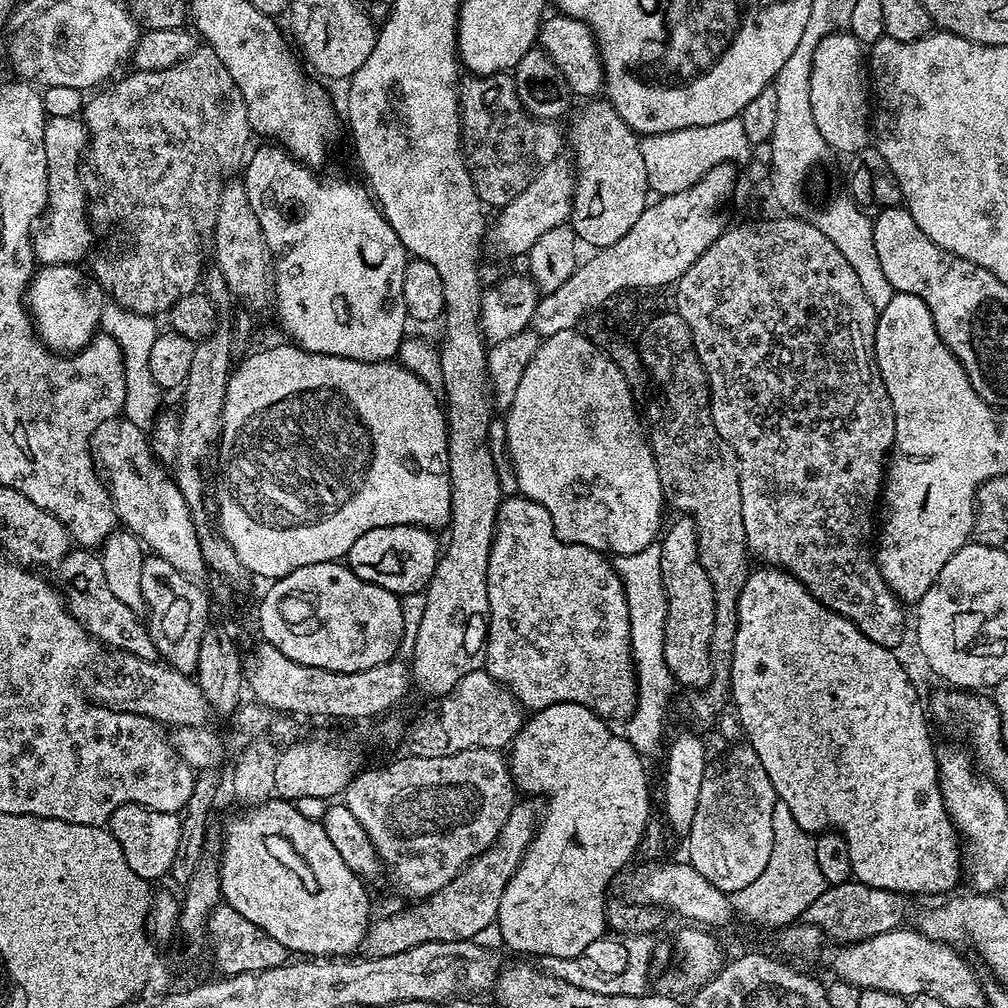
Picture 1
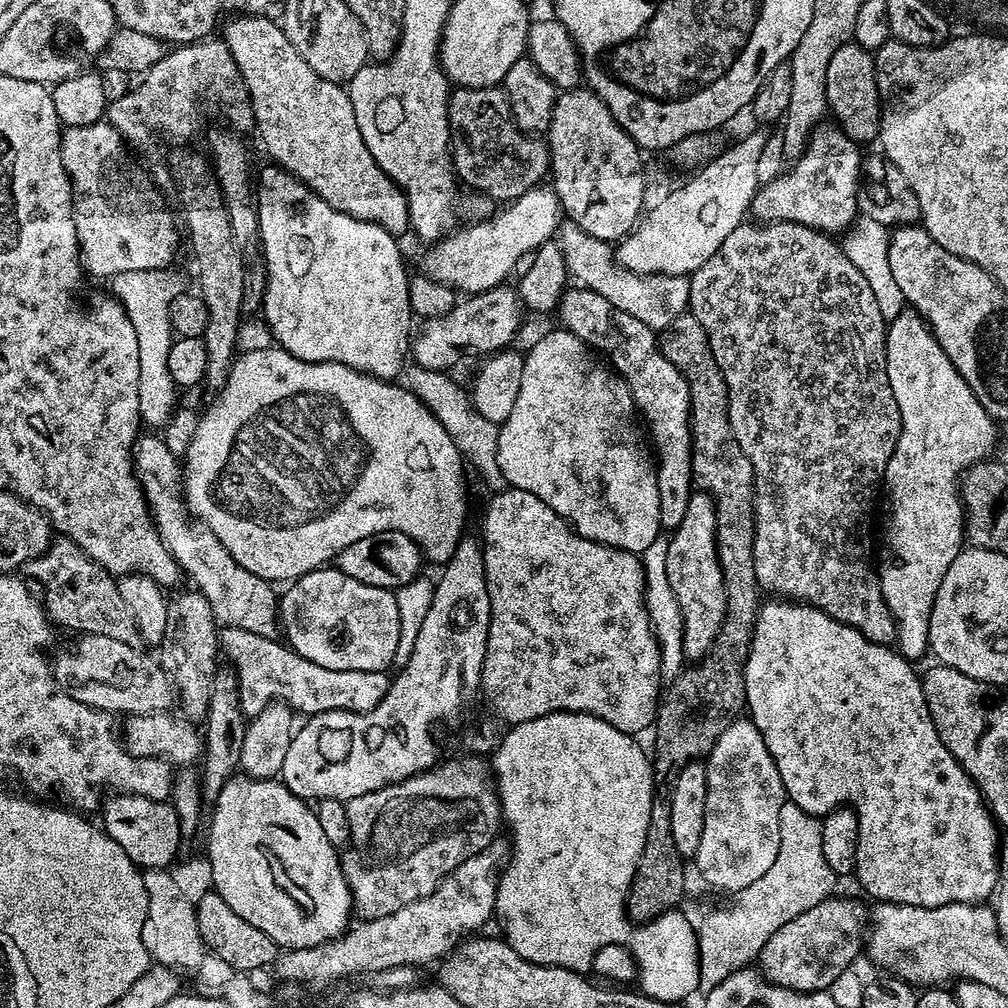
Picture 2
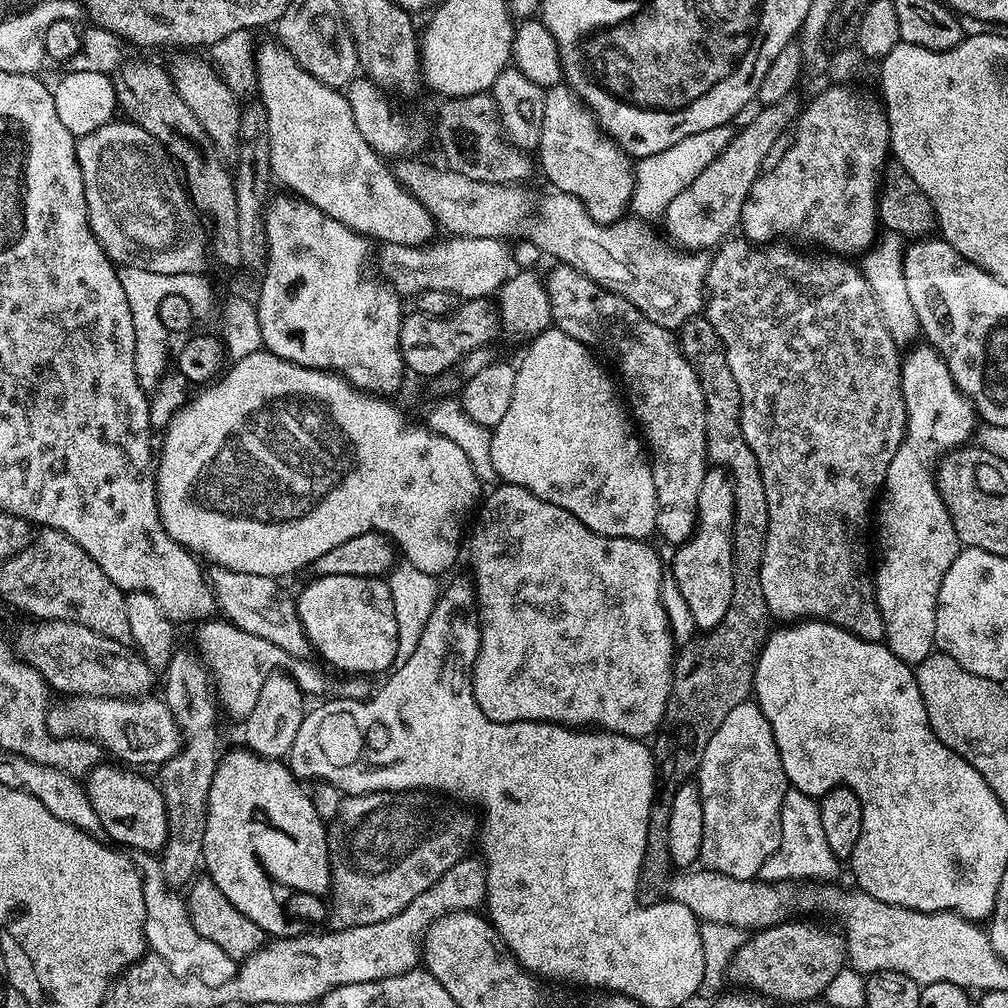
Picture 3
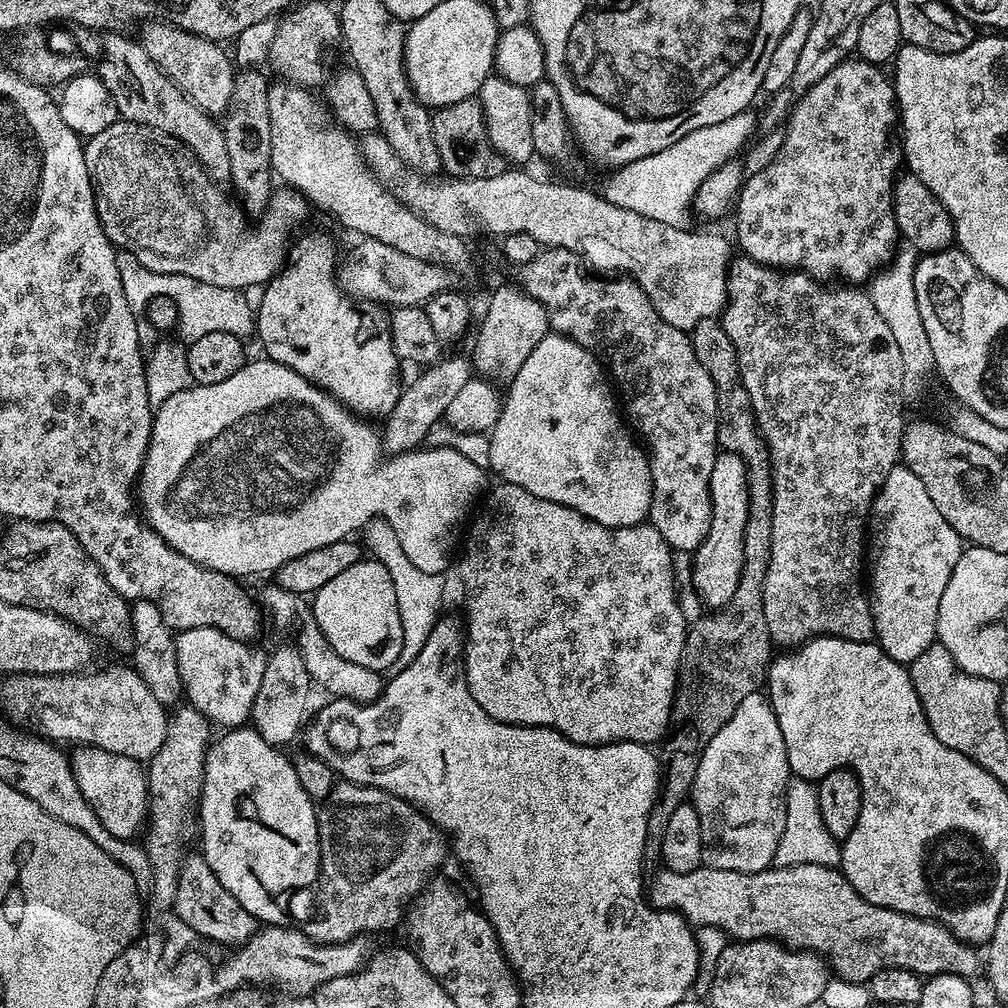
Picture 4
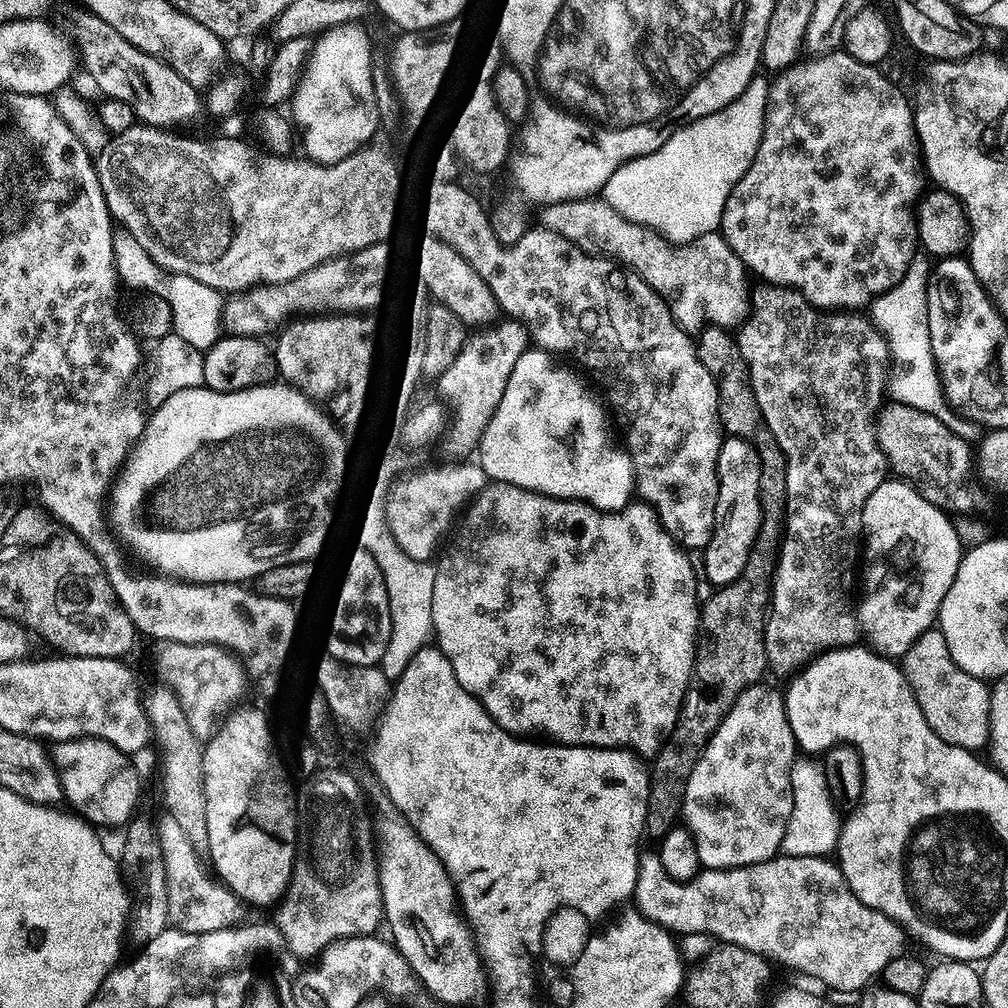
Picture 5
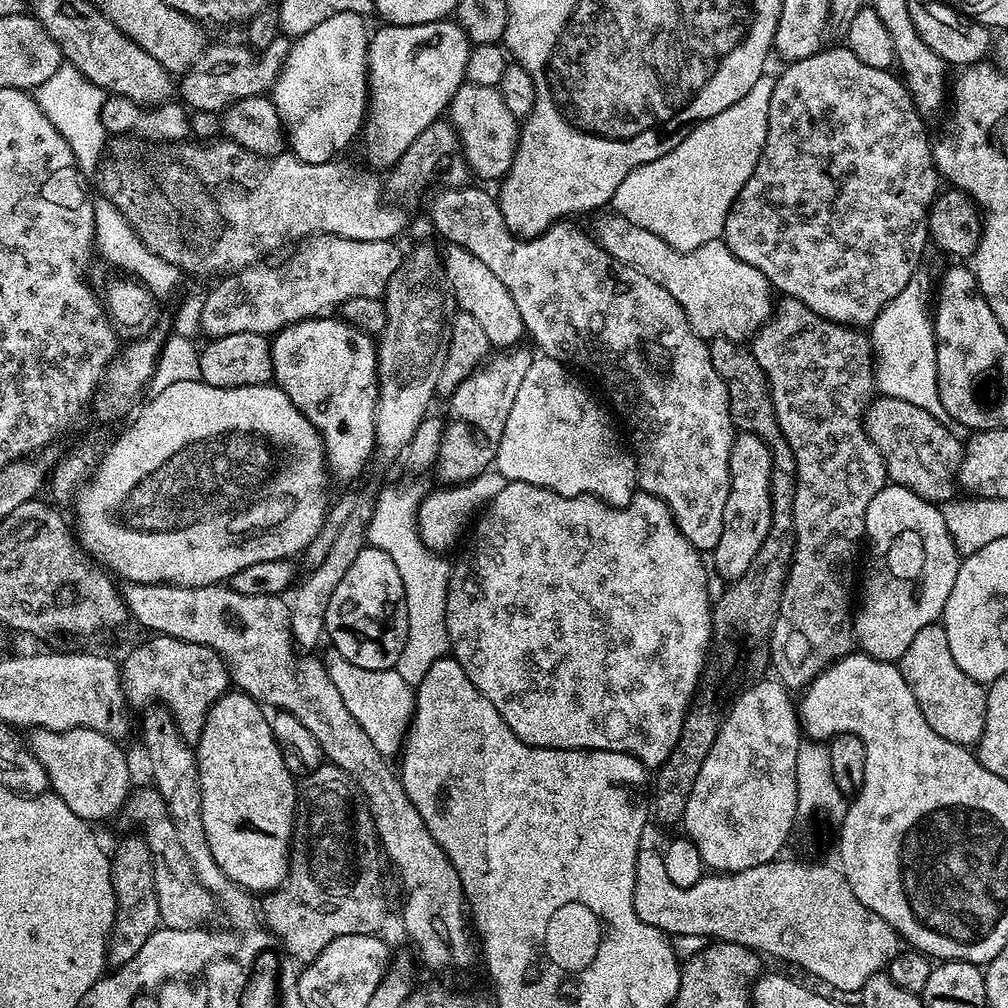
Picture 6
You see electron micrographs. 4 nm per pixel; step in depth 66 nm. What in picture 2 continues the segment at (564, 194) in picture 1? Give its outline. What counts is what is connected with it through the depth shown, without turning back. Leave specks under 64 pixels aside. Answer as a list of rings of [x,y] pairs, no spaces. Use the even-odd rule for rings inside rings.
[[[548,186],[526,190],[526,194],[501,208],[504,209],[501,212],[499,209],[491,218],[472,222],[469,228],[457,227],[451,234],[425,247],[428,249],[420,260],[419,271],[460,294],[485,292],[505,283],[513,275],[514,262],[526,251],[536,251],[551,241],[562,223],[560,200]]]

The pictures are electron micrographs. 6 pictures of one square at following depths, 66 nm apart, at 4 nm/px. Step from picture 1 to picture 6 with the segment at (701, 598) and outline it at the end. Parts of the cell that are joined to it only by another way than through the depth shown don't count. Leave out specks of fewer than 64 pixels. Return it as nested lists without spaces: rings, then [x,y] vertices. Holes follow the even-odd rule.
[[[741,431],[733,435],[730,494],[726,494],[722,538],[718,538],[718,546],[710,553],[711,567],[714,572],[716,567],[717,574],[725,576],[725,581],[731,582],[746,574],[746,570],[750,570],[750,562],[754,562],[754,554],[758,554],[758,550],[762,550],[762,542],[766,542],[766,534],[772,525],[772,459],[774,453],[761,436]]]

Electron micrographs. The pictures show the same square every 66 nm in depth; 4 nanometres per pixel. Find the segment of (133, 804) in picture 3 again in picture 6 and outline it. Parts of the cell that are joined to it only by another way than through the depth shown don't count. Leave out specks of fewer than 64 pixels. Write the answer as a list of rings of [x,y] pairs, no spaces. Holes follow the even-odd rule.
[[[45,728],[31,729],[27,747],[41,763],[48,775],[51,791],[78,818],[89,822],[108,820],[119,813],[128,798],[132,784],[132,772],[128,769],[128,760],[113,737],[89,728],[71,728],[55,732]]]

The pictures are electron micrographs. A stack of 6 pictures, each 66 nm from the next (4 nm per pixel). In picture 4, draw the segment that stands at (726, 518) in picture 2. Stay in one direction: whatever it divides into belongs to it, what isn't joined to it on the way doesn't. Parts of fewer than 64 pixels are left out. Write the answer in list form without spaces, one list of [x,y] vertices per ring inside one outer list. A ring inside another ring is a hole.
[[[716,318],[703,320],[690,329],[690,335],[698,362],[702,362],[706,374],[710,374],[714,382],[717,445],[725,452],[738,454],[748,466],[748,521],[742,542],[742,570],[734,598],[730,598],[726,606],[704,614],[708,616],[696,618],[701,620],[693,619],[684,643],[672,722],[662,741],[664,749],[658,752],[660,788],[648,811],[652,824],[666,825],[674,810],[689,799],[692,783],[698,774],[698,762],[706,746],[710,746],[710,738],[726,726],[742,698],[750,698],[750,694],[757,692],[765,683],[768,665],[774,659],[772,635],[764,613],[764,583],[772,537],[772,470],[768,446],[756,427],[750,394],[746,394],[746,386],[740,377],[736,347],[730,342],[730,334],[726,334],[723,323]]]

